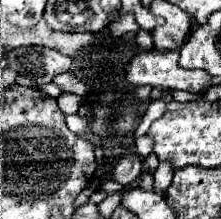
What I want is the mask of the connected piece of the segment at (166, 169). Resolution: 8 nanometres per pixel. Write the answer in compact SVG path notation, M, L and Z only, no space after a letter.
M159 162L159 168L155 170L155 190L165 196L167 186L171 184L173 178L173 164L171 162Z

